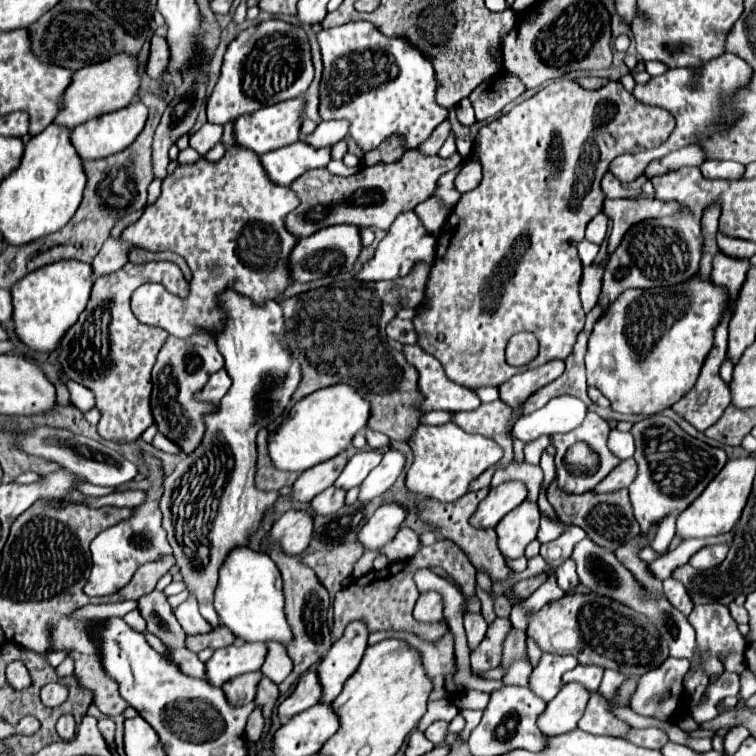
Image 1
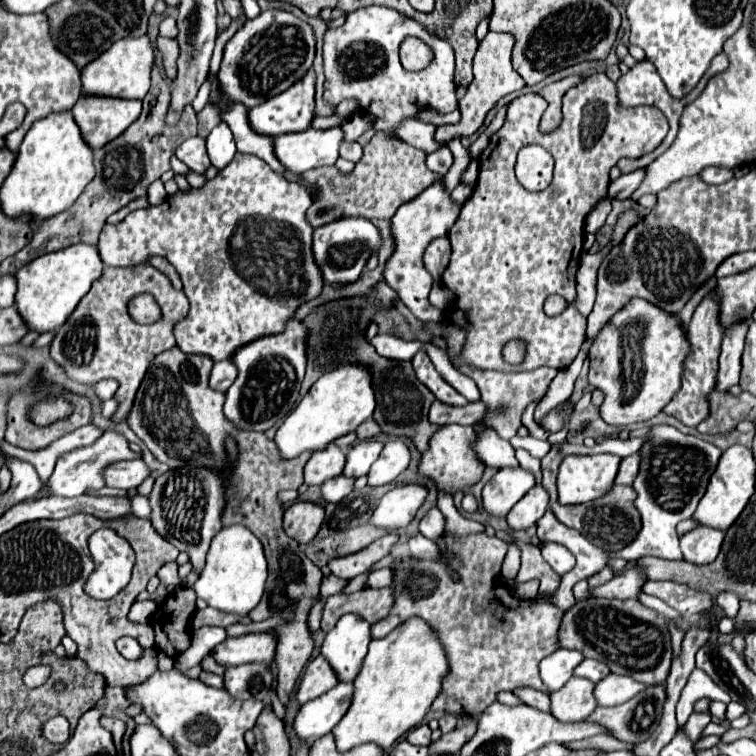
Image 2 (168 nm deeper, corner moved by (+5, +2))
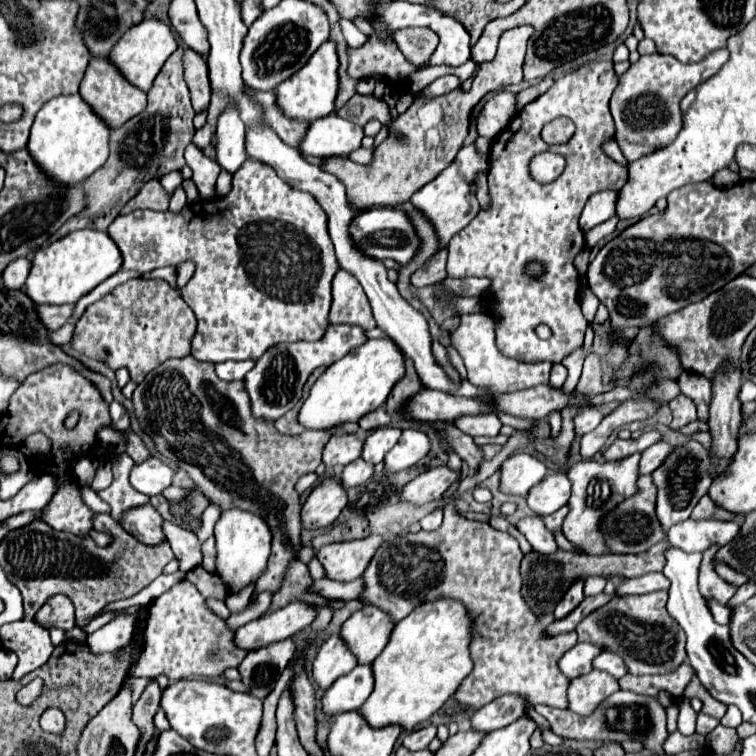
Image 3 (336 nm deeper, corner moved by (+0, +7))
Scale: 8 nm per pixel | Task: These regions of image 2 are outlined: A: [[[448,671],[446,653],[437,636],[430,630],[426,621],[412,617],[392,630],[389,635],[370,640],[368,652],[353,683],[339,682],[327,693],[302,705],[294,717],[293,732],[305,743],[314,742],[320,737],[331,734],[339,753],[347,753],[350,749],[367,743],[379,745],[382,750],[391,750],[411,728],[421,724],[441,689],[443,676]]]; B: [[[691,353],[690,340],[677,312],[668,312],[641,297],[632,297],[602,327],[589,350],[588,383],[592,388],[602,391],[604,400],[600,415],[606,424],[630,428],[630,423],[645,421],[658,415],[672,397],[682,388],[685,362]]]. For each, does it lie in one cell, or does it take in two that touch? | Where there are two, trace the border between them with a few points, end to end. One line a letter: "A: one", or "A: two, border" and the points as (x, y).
A: two, border (353, 683), (351, 700), (348, 703), (348, 707), (331, 729), (331, 733)
B: one

